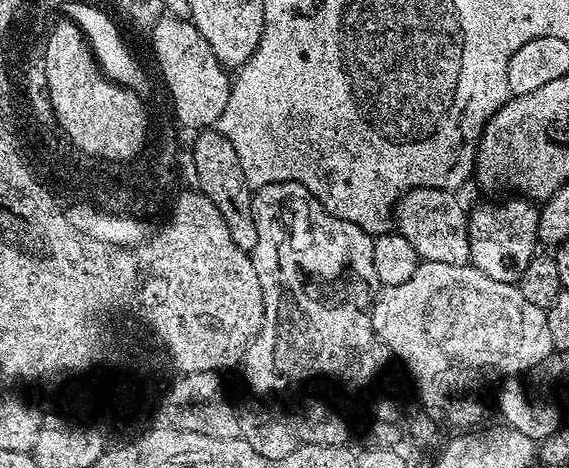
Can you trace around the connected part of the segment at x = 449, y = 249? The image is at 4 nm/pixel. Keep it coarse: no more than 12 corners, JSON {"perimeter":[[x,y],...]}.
{"perimeter":[[410,189],[395,228],[422,261],[469,264],[469,214],[446,189]]}

